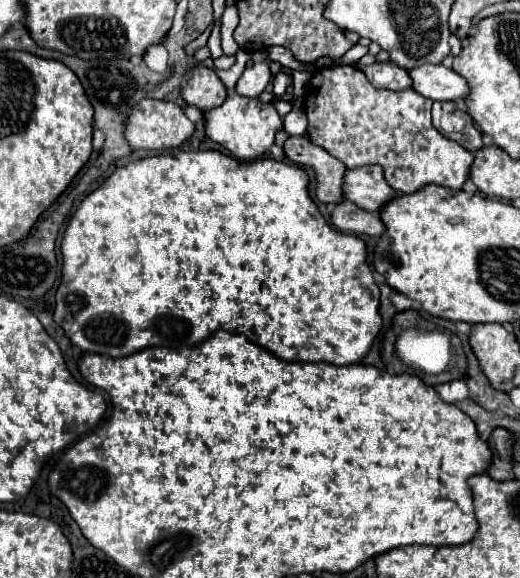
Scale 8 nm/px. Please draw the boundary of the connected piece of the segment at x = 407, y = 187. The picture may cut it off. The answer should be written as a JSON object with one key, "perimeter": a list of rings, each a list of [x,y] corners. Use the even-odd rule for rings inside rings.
{"perimeter":[[[331,65],[311,75],[303,105],[309,119],[307,135],[315,145],[319,143],[349,169],[381,165],[387,183],[401,193],[417,193],[431,183],[459,191],[471,175],[475,155],[433,127],[433,101],[415,89],[377,89],[357,67]]]}

